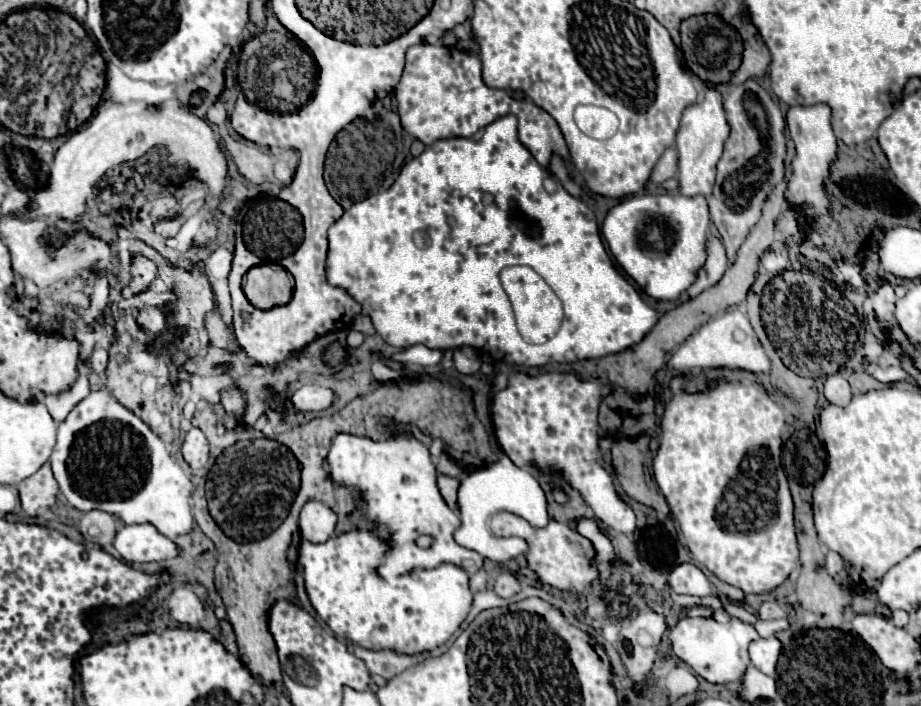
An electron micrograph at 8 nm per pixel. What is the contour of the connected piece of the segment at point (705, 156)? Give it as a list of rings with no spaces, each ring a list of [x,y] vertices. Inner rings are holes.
[[[707,86],[703,100],[685,108],[681,126],[677,132],[677,152],[679,152],[679,186],[685,196],[709,196],[715,184],[715,166],[721,158],[723,144],[729,138],[729,122],[725,120],[723,94],[715,86]]]

